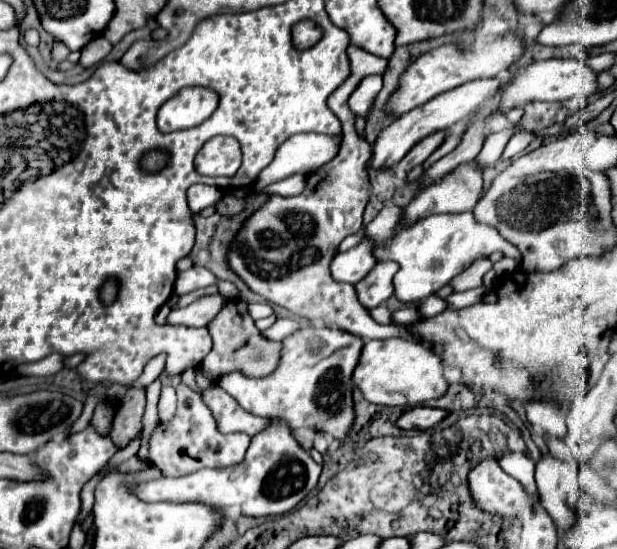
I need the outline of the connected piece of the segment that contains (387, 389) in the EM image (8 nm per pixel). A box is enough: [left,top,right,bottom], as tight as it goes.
[353,337,449,407]

